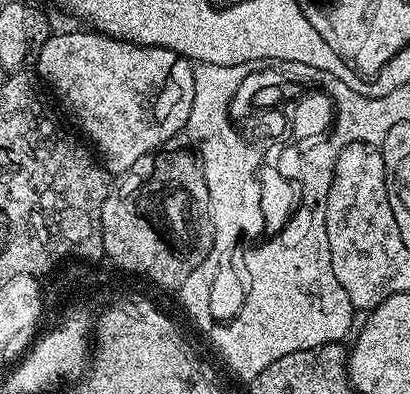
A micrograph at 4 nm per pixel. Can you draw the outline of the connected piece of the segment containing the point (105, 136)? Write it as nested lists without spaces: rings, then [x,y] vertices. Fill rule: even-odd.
[[[90,28],[79,29],[83,30],[67,30],[64,34],[55,32],[45,40],[39,53],[37,74],[46,85],[47,82],[51,85],[68,116],[83,129],[82,137],[93,147],[108,175],[122,176],[141,160],[141,156],[155,153],[166,147],[170,138],[184,133],[193,108],[193,63],[190,58],[182,58],[177,52],[160,46],[138,46]]]

